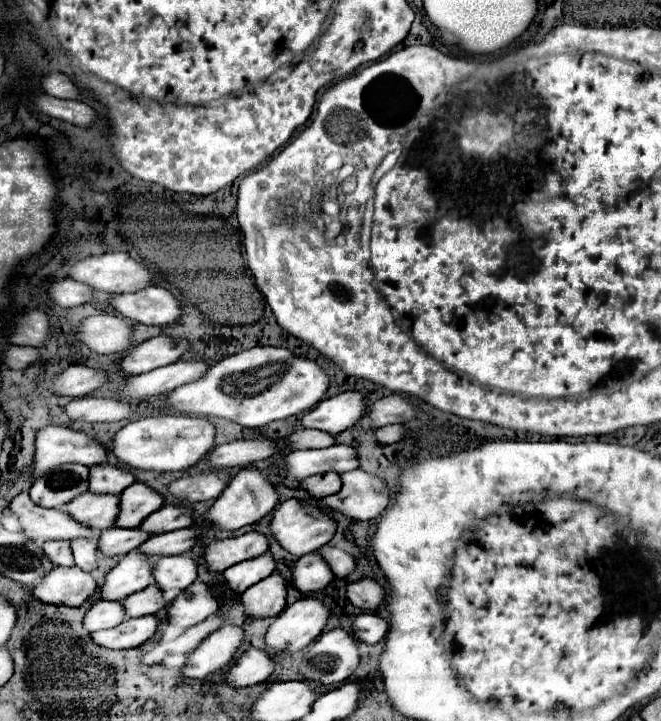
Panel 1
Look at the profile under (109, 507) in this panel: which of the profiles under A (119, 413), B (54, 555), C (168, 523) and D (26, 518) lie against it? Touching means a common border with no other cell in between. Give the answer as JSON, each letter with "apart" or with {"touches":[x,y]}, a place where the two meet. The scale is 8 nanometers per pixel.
{"A":"apart","B":"apart","C":"apart","D":{"touches":[77,521]}}

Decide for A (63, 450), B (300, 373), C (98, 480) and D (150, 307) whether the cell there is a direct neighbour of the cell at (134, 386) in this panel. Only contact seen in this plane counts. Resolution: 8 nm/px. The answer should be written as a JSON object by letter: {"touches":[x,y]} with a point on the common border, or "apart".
{"A":"apart","B":{"touches":[189,381]},"C":"apart","D":"apart"}

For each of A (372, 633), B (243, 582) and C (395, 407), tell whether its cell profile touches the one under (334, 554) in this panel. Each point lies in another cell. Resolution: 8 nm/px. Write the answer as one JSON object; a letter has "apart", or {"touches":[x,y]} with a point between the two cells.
{"A":"apart","B":"apart","C":"apart"}

